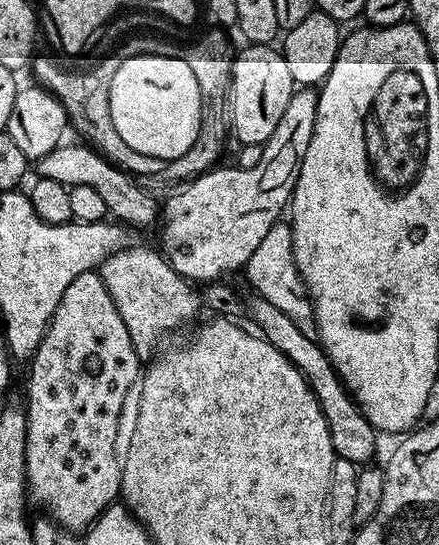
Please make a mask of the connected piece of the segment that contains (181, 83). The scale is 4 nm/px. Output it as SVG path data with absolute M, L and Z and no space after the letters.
M135 55L121 59L108 90L110 117L130 149L165 161L176 160L198 137L200 95L194 70L176 55Z

